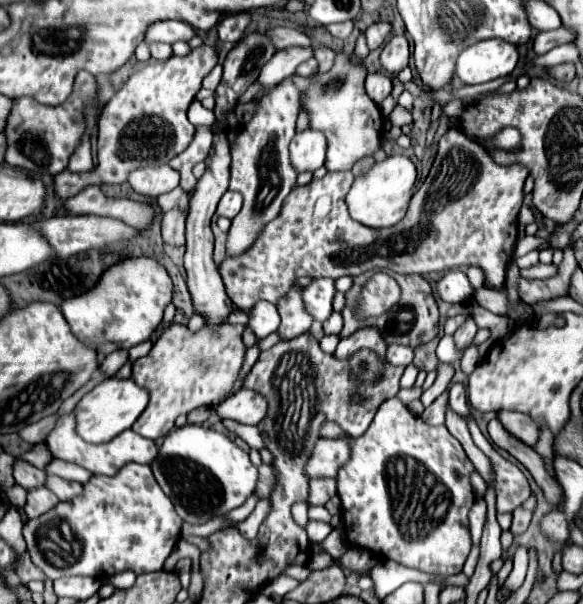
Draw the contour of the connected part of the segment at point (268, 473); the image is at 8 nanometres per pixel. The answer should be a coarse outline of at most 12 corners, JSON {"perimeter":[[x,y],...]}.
{"perimeter":[[271,465],[259,467],[253,495],[267,499],[275,487]]}

